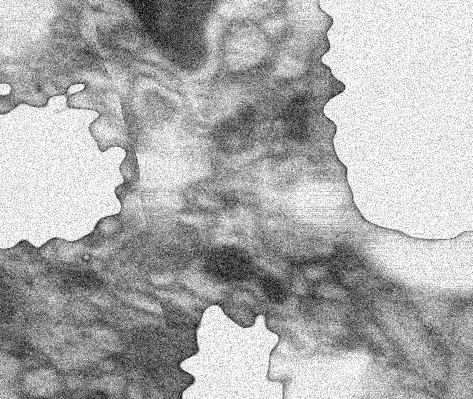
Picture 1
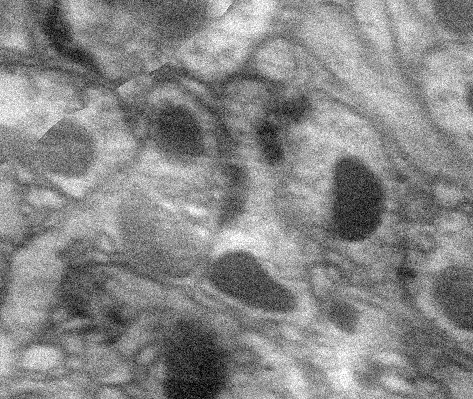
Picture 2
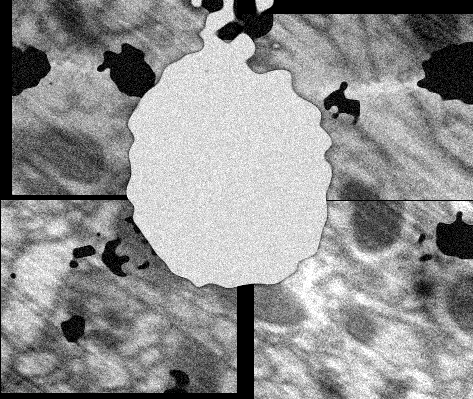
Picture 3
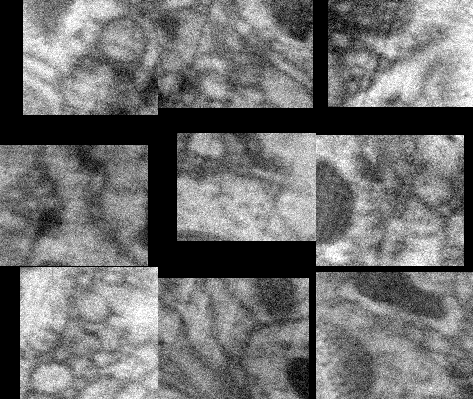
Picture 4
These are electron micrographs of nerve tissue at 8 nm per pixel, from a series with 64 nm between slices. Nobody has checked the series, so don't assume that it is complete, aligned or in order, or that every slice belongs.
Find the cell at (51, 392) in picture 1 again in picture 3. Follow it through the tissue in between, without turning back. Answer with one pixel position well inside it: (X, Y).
(31, 364)

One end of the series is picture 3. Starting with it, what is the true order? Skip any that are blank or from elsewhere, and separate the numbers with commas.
3, 2, 4, 1

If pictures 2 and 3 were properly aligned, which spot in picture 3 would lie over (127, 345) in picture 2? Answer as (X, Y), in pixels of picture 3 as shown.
(127, 350)

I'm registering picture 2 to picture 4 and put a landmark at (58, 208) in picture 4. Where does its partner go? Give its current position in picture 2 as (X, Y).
(241, 197)

